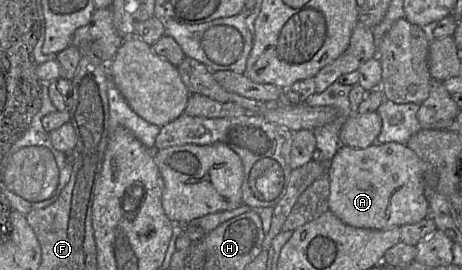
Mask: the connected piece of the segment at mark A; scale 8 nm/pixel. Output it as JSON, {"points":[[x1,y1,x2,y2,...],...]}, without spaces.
{"points":[[377,143,367,148,341,147,329,167,329,211,345,224,387,230,415,224,429,216,425,195,427,164,406,145]]}

